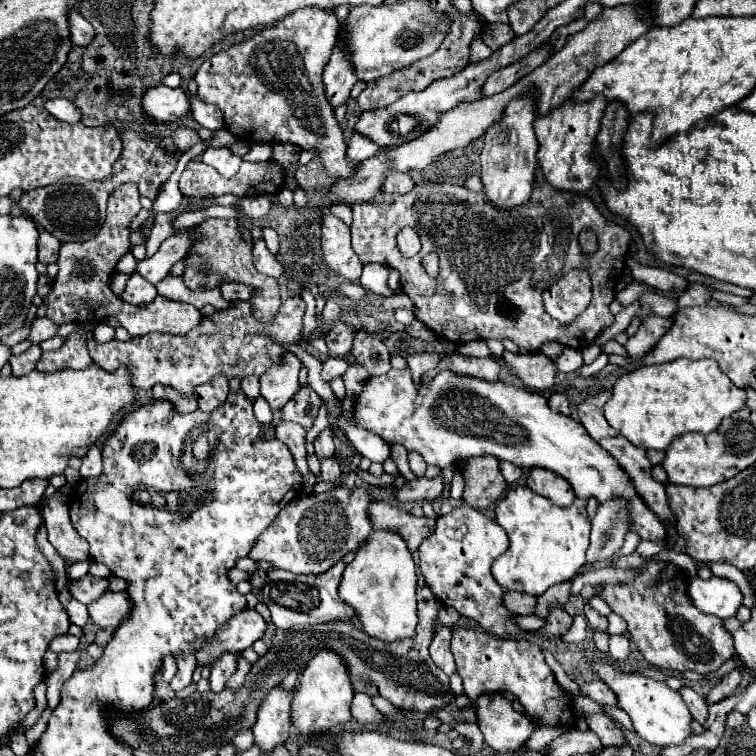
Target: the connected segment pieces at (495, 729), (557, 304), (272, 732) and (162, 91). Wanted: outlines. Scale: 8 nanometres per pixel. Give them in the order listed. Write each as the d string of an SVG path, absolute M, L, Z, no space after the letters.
M464 694L456 696L456 708L476 706L478 726L484 734L484 742L498 754L518 750L530 734L536 730L528 724L528 718L516 712L508 698L500 694L482 694L476 702L470 702Z
M570 272L564 276L564 280L556 282L552 288L548 288L548 292L544 292L546 312L560 322L574 320L588 306L588 300L588 272Z
M274 688L258 710L258 720L252 732L254 732L254 744L264 754L270 754L276 746L284 744L290 738L290 728L288 728L290 700L292 694Z
M164 84L144 94L144 110L156 122L178 122L192 116L190 96L184 88L168 88Z

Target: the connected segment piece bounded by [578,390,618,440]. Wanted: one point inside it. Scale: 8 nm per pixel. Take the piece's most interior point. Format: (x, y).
(590, 411)

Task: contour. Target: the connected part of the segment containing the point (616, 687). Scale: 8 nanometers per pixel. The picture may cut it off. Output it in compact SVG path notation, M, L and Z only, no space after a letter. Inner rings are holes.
M586 650L586 656L592 664L592 668L598 672L598 676L616 692L618 696L618 706L628 712L628 716L634 722L634 730L648 740L650 744L656 746L672 746L672 744L682 744L690 734L692 734L692 714L688 706L684 704L682 696L668 688L666 682L658 682L654 678L646 678L640 674L622 674L614 666L604 664L602 658L594 656L594 650Z

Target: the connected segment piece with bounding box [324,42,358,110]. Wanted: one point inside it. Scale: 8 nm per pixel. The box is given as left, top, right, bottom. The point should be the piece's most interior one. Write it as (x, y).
(338, 77)

